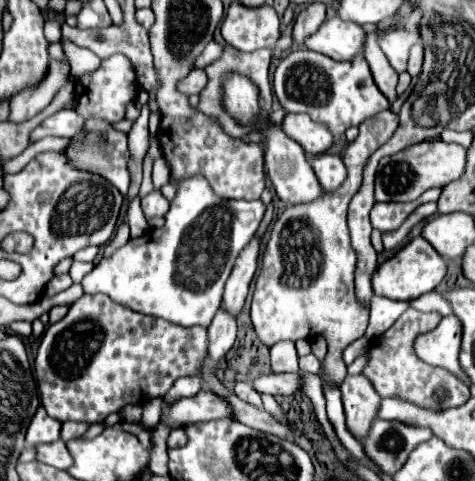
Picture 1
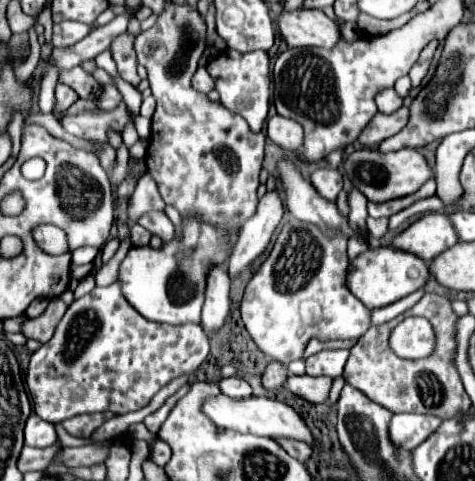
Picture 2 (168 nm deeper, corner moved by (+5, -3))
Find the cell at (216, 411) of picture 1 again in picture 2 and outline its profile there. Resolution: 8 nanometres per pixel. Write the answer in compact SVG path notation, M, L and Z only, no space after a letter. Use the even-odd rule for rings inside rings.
M217 394L211 396L203 402L203 414L217 426L217 428L225 428L225 430L235 430L235 432L243 432L243 434L255 434L255 436L267 436L267 438L295 438L295 440L303 440L307 444L313 444L313 434L307 428L307 424L303 422L303 418L289 408L287 404L275 400L275 398L267 398L267 396L251 396L245 400L235 400L229 398L225 394Z

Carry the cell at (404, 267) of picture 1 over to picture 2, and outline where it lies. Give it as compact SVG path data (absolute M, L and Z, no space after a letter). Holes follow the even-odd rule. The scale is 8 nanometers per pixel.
M385 246L385 248L369 248L367 252L363 252L363 256L359 256L359 260L351 260L347 284L353 296L357 296L369 310L375 310L393 304L415 290L421 290L429 278L431 270L423 258L405 250Z

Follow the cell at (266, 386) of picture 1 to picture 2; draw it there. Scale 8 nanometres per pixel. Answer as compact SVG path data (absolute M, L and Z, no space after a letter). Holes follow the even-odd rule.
M289 376L287 382L283 384L285 390L293 392L295 396L311 402L311 404L319 404L325 402L329 396L329 388L331 388L331 378L327 376Z

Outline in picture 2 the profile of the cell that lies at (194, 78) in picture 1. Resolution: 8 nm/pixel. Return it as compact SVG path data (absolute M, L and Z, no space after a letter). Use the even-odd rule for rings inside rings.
M197 68L197 72L195 72L195 76L193 76L193 88L197 90L197 92L201 92L201 94L207 94L207 92L211 92L213 90L213 80L211 80L211 76L205 72L205 68Z

